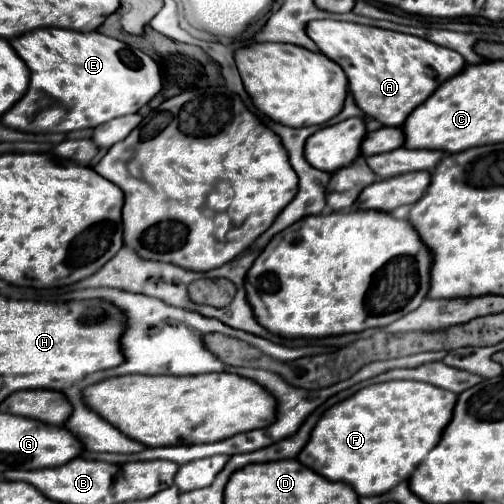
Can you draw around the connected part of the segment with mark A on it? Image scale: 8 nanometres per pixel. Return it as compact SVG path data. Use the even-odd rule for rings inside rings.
M313 20L305 32L329 60L345 70L349 90L363 114L377 118L383 126L401 126L409 112L423 104L439 84L465 68L465 60L459 52L409 34L337 20Z

